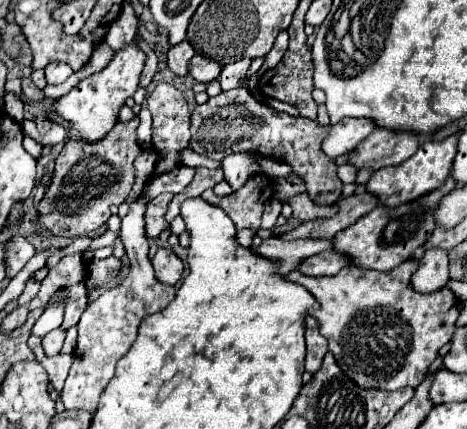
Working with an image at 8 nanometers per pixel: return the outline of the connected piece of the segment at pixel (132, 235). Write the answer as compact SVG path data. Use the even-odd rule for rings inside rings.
M142 195L132 203L130 211L126 217L122 217L122 241L126 243L126 253L130 257L130 263L132 263L132 269L128 273L128 277L118 283L116 287L104 291L100 297L96 297L88 307L86 311L82 313L80 321L78 321L78 345L74 349L74 363L70 367L70 375L64 383L64 389L60 393L60 399L64 403L66 409L84 409L88 413L94 413L98 409L98 403L100 403L100 395L104 393L106 385L110 383L110 379L114 377L114 371L116 371L116 363L130 351L130 347L134 345L136 337L138 337L138 327L140 323L146 319L146 315L152 315L156 311L162 311L170 305L170 301L174 299L176 295L176 289L174 285L166 285L162 281L156 279L154 275L154 269L152 269L152 263L148 259L148 237L144 233L144 211L146 211L146 203L142 199Z

